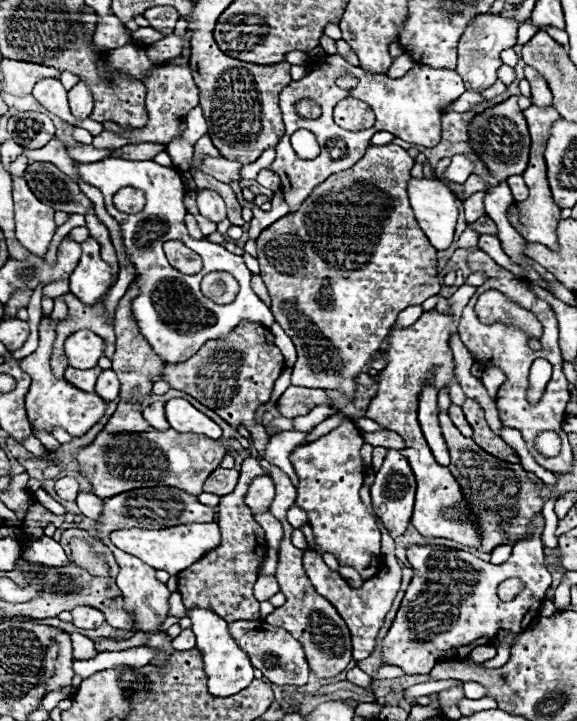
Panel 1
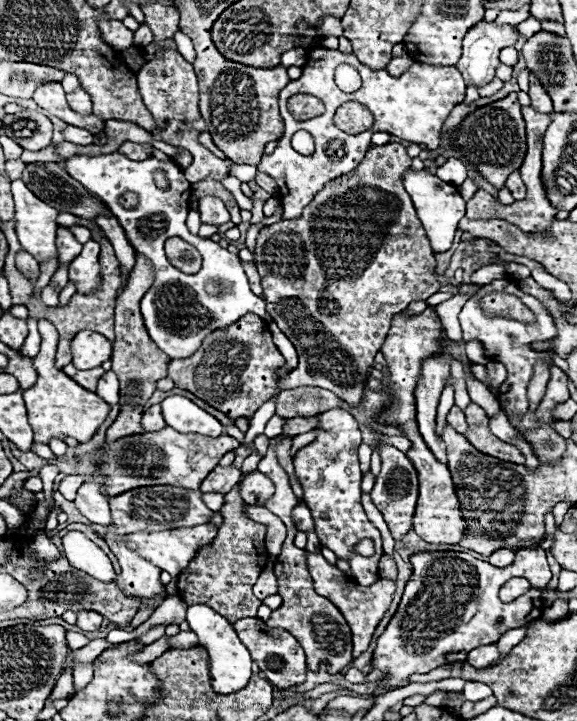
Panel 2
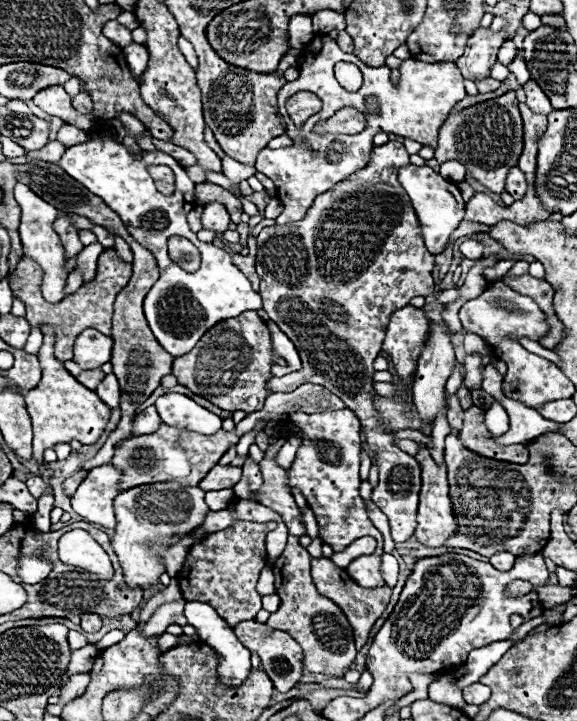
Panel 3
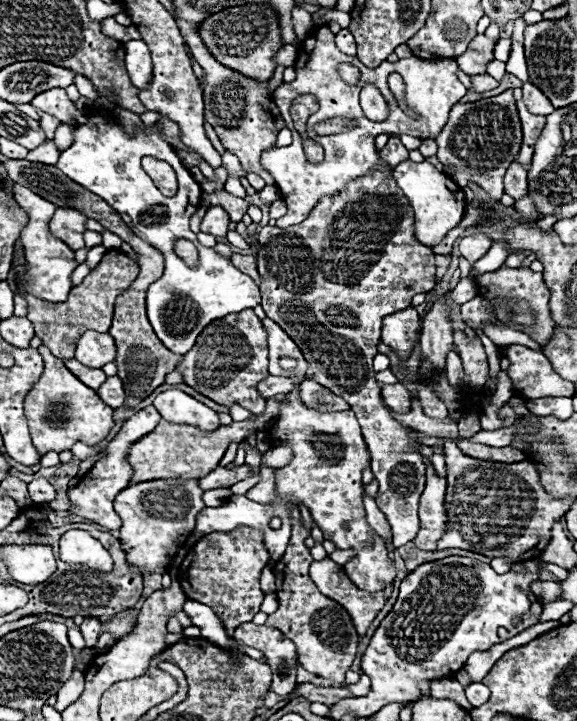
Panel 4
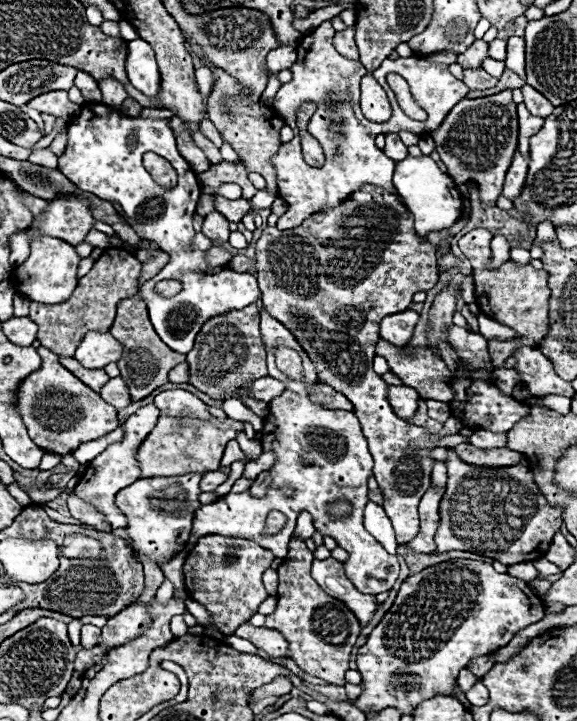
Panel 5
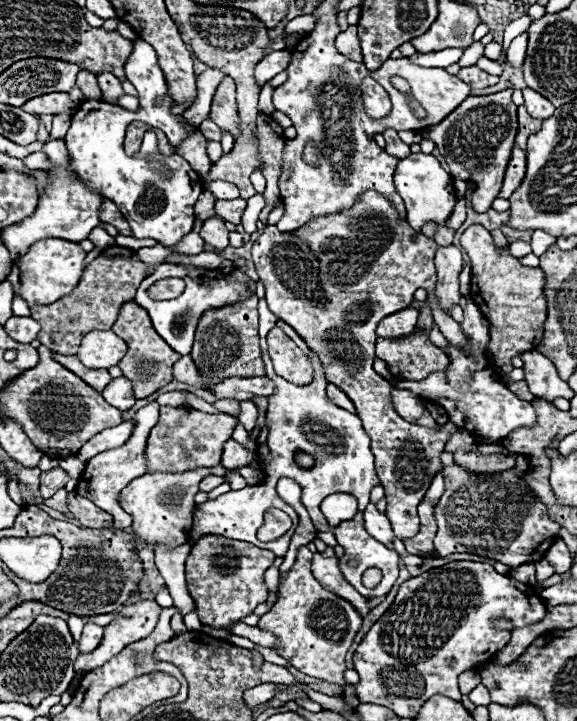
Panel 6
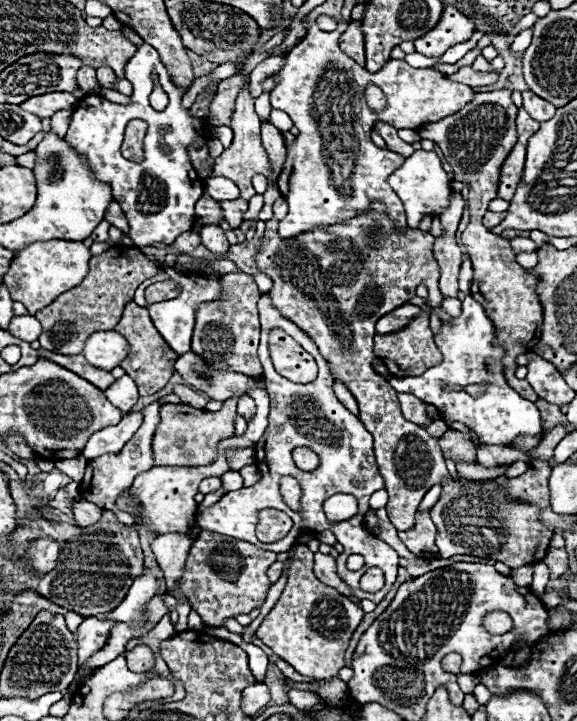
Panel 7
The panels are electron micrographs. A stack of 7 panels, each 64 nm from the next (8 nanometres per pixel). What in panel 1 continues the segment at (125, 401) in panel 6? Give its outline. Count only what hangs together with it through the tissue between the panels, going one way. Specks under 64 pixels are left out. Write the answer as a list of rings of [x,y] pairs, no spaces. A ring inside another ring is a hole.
[[[104,370],[96,382],[96,394],[102,396],[106,402],[112,402],[114,398],[118,398],[118,390],[120,390],[120,382],[116,374],[112,370]]]

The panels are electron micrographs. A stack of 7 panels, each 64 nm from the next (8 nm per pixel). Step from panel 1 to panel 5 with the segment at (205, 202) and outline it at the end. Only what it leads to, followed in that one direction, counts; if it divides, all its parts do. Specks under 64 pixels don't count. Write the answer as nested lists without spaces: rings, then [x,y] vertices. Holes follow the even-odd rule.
[[[212,212],[204,218],[204,226],[202,226],[202,234],[206,238],[210,238],[214,244],[224,246],[228,242],[230,230],[228,230],[228,220],[220,214],[220,212]]]

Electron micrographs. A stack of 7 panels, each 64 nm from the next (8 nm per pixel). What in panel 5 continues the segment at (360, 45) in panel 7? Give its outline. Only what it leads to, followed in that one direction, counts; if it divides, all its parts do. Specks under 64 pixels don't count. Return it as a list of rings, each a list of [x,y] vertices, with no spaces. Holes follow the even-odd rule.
[[[354,26],[346,28],[344,32],[336,32],[334,36],[334,46],[336,50],[346,56],[346,58],[354,58],[358,60],[360,54],[358,54],[358,48],[356,48],[356,42],[354,42]]]

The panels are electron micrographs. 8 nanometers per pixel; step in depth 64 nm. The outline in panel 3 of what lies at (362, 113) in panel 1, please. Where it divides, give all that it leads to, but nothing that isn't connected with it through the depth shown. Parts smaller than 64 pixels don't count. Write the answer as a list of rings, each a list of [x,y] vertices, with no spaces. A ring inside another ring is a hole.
[[[342,108],[330,118],[330,134],[358,134],[364,126],[364,114],[354,108]]]

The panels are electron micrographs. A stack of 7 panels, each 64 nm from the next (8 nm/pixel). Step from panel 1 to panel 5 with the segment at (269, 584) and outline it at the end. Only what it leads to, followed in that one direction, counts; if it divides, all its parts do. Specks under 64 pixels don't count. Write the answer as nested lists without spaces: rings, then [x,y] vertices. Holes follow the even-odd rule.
[[[268,568],[268,570],[264,572],[264,586],[266,586],[266,590],[268,590],[270,596],[276,594],[276,588],[278,588],[278,574],[276,574],[274,568]]]

